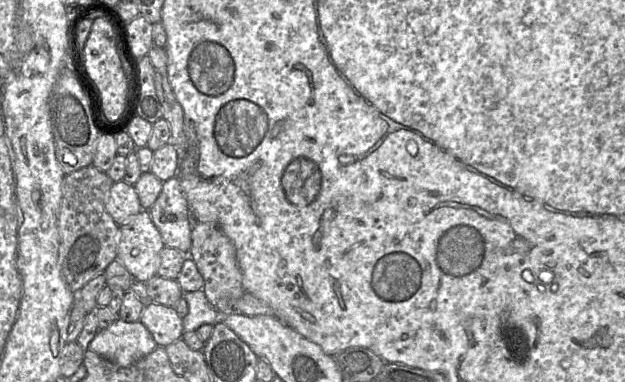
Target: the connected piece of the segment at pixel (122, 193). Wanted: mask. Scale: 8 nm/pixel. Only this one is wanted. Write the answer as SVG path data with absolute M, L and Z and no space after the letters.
M121 180L114 182L106 197L106 211L120 225L142 209L134 185Z

